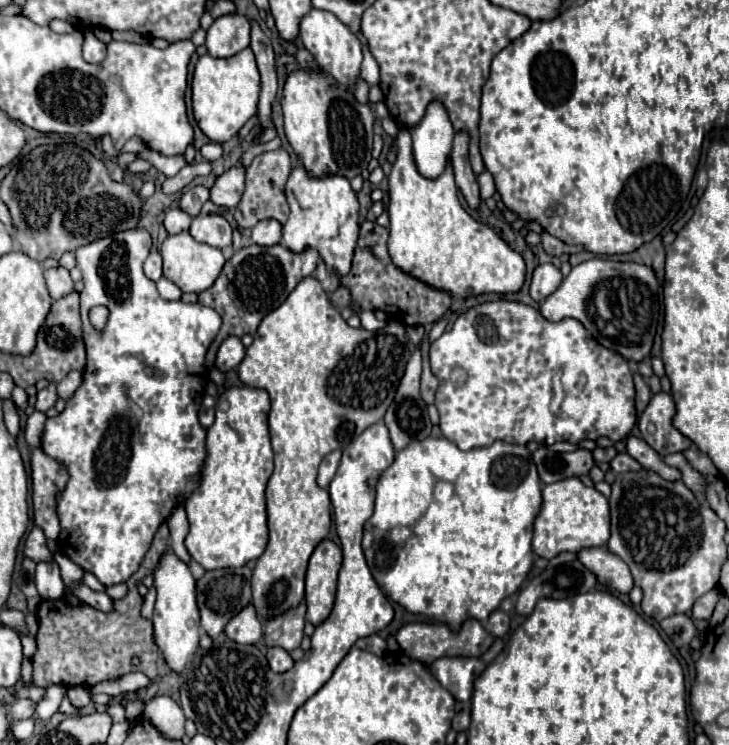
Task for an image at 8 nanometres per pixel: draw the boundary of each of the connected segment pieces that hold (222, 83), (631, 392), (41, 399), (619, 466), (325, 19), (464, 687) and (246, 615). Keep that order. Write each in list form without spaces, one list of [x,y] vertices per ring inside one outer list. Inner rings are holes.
[[[245,48],[227,60],[213,58],[211,54],[201,56],[195,66],[191,90],[193,90],[193,116],[203,134],[217,144],[231,140],[243,128],[243,124],[257,112],[261,80],[253,52]]]
[[[495,300],[495,302],[485,302],[481,306],[475,306],[467,312],[463,312],[451,326],[449,332],[445,332],[441,338],[437,338],[433,344],[431,344],[431,350],[429,350],[429,362],[431,362],[431,372],[441,378],[441,384],[437,388],[437,394],[435,394],[435,406],[439,410],[439,416],[441,416],[441,432],[445,438],[449,438],[457,448],[461,450],[471,450],[471,448],[479,448],[479,446],[489,446],[493,444],[495,440],[503,440],[503,442],[509,442],[509,444],[529,444],[529,442],[539,442],[539,444],[555,444],[555,442],[571,442],[571,444],[579,444],[581,440],[597,440],[597,438],[611,438],[613,442],[621,442],[625,440],[633,426],[637,424],[637,412],[635,412],[635,388],[633,388],[633,376],[631,376],[631,370],[627,366],[627,360],[623,360],[619,354],[611,352],[611,350],[605,350],[603,346],[599,346],[589,334],[587,330],[583,328],[581,322],[573,320],[573,318],[565,318],[561,322],[549,322],[545,320],[535,308],[527,306],[527,304],[521,304],[521,302],[507,302],[507,300]],[[555,368],[565,368],[565,372],[581,372],[587,376],[587,384],[583,388],[583,396],[567,396],[565,402],[563,402],[563,412],[565,416],[563,418],[557,418],[549,412],[549,402],[551,402],[551,378],[553,378],[553,372]]]
[[[49,384],[47,388],[39,390],[37,392],[37,402],[35,402],[35,408],[41,410],[41,412],[47,412],[51,406],[55,406],[57,402],[57,392],[55,392],[55,384]]]
[[[617,454],[613,460],[611,460],[611,468],[613,468],[613,472],[637,472],[637,470],[641,470],[643,466],[635,460],[635,458],[631,458],[629,454]]]
[[[313,8],[307,16],[301,18],[299,36],[305,44],[305,48],[311,52],[319,70],[325,70],[325,74],[329,74],[337,84],[353,86],[359,80],[359,70],[361,70],[361,62],[363,62],[361,40],[357,34],[353,34],[353,30],[349,30],[349,26],[339,22],[331,12]]]
[[[439,658],[429,670],[455,700],[467,702],[473,696],[473,678],[485,670],[485,662],[479,658]]]
[[[249,604],[245,606],[245,610],[241,610],[241,614],[233,616],[225,626],[225,634],[239,644],[255,644],[263,636],[255,606]]]

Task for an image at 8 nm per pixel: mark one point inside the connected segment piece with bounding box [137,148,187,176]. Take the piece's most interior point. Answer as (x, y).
(169, 165)

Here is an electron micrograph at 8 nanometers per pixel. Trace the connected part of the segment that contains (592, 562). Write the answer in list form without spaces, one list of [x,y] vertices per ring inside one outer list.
[[[605,546],[603,548],[585,548],[579,554],[579,562],[597,576],[599,584],[619,594],[629,594],[633,588],[633,576],[629,566],[621,562],[615,554],[611,554]]]

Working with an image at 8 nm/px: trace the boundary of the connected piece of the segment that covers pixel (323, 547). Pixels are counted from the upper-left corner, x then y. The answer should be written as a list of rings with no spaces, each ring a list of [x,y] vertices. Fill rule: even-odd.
[[[323,540],[309,560],[305,578],[305,602],[307,602],[307,620],[313,626],[319,626],[333,608],[337,572],[341,568],[341,562],[343,552],[331,540]]]

